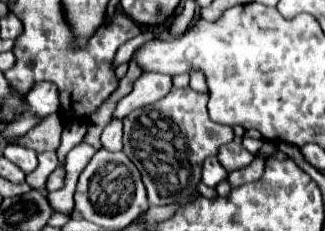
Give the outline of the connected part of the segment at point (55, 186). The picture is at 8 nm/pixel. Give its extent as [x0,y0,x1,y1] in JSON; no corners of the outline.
[46,166,66,190]

